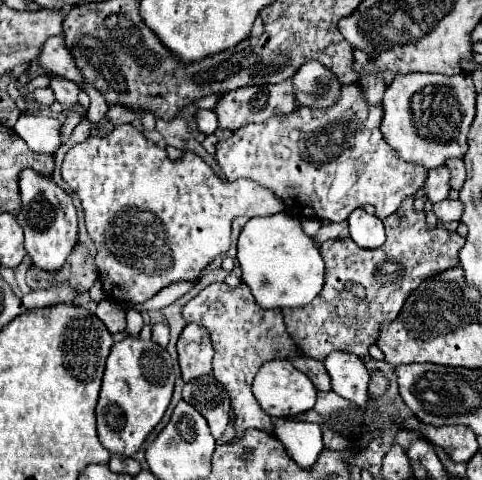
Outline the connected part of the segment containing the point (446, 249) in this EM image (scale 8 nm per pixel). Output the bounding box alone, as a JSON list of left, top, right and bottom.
[283,196,465,362]

